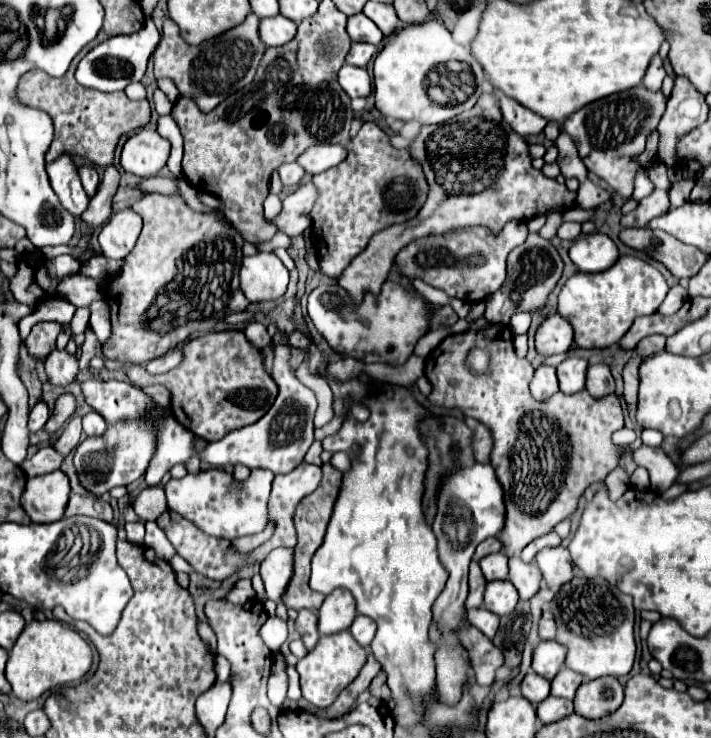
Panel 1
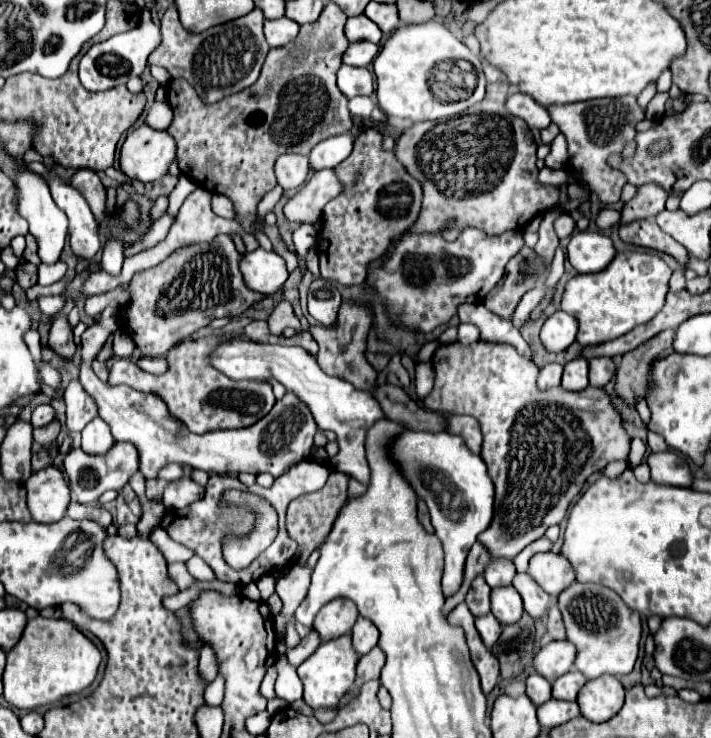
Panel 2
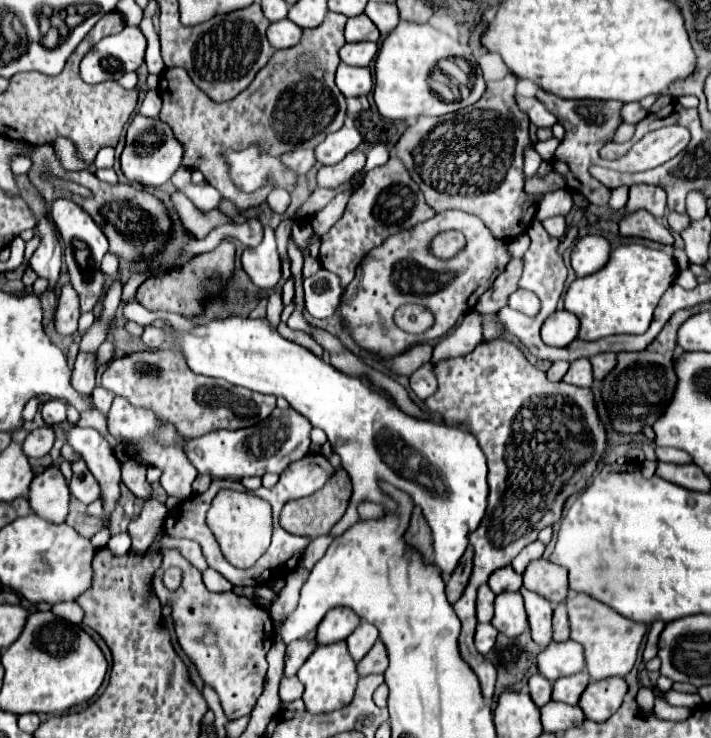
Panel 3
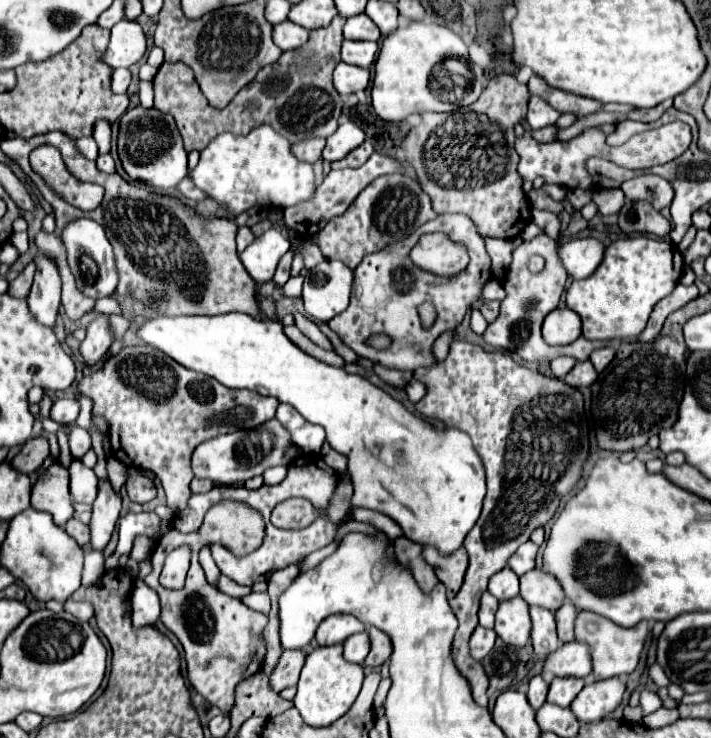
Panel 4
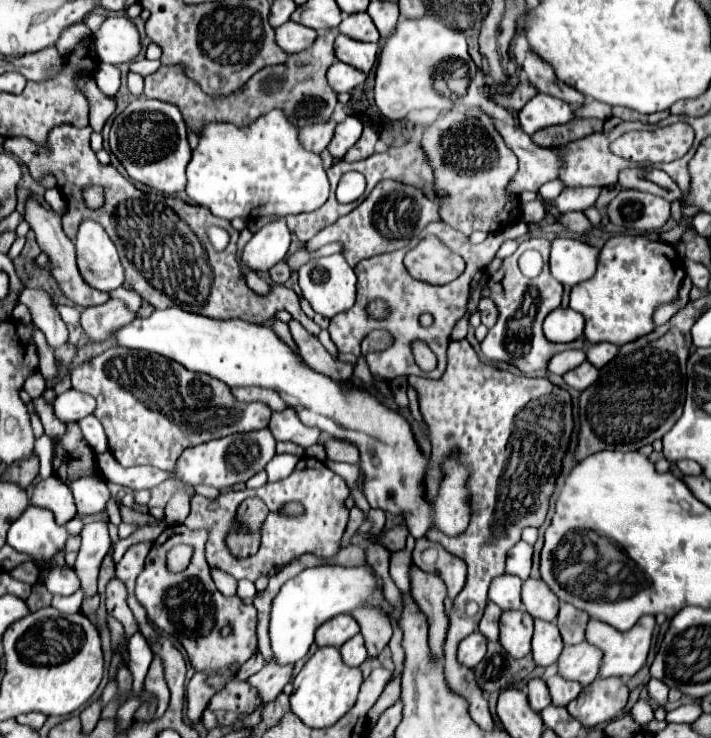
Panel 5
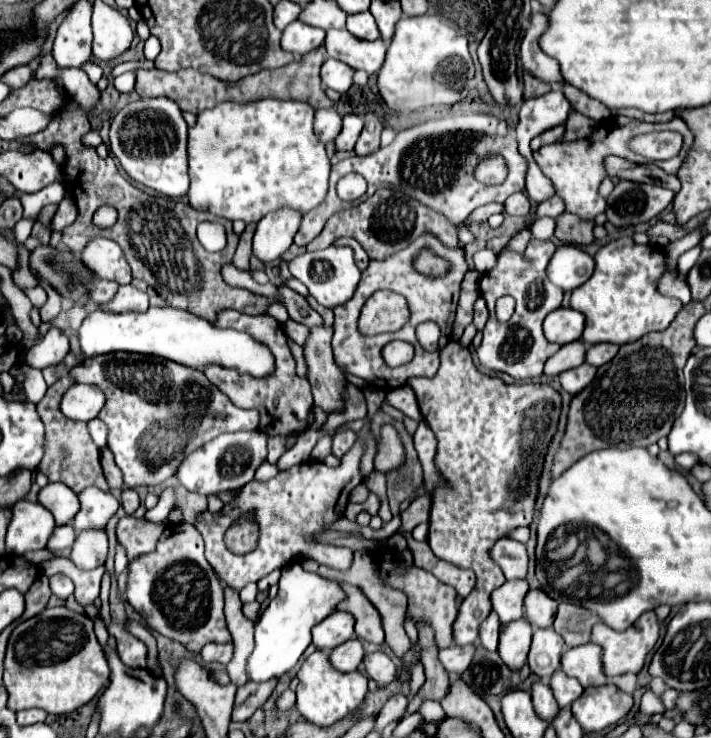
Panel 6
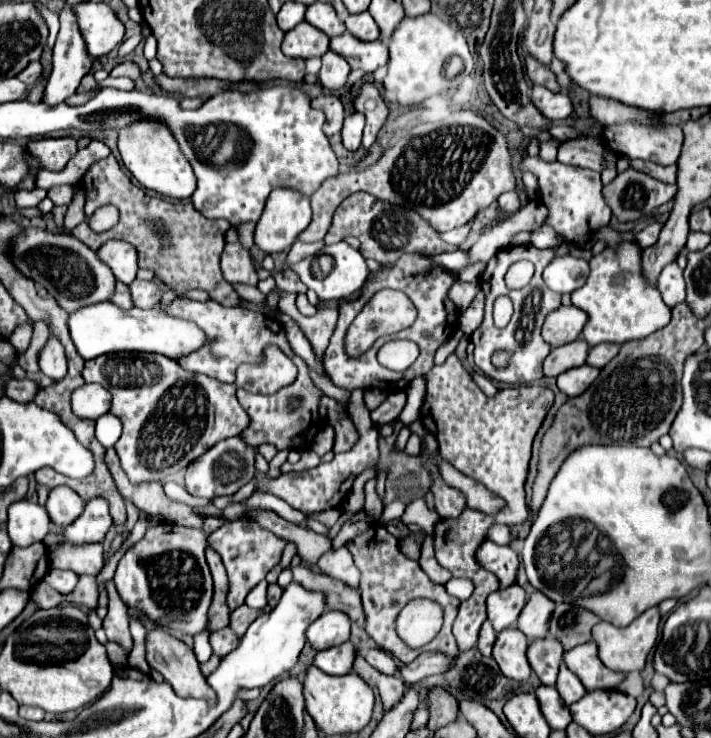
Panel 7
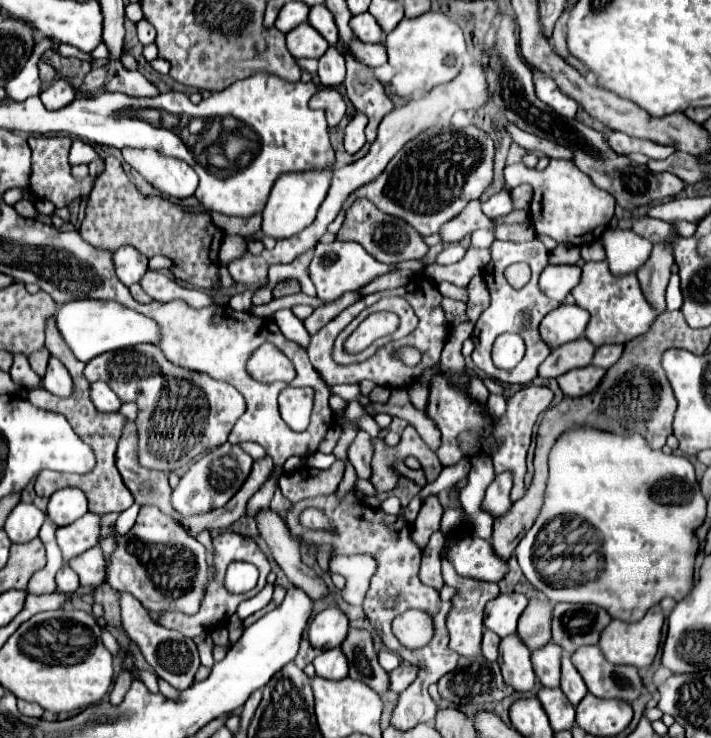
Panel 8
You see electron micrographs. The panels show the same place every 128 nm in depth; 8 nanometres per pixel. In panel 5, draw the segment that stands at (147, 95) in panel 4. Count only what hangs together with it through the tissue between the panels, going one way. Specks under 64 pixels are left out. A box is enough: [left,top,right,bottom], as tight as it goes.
[128,72,144,96]

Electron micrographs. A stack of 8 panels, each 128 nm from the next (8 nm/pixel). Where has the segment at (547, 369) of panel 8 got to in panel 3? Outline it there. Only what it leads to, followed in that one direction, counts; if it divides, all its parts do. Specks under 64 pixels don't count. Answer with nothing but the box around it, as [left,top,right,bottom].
[546,360,570,382]

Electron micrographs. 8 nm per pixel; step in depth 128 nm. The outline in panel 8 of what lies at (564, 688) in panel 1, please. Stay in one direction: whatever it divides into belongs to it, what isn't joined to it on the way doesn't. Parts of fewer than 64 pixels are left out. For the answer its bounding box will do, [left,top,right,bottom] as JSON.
[560,652,588,706]

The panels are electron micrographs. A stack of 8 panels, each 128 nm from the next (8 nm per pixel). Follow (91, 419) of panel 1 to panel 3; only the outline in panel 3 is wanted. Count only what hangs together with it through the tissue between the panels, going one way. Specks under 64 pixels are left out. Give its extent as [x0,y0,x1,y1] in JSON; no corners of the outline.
[68,426,120,528]

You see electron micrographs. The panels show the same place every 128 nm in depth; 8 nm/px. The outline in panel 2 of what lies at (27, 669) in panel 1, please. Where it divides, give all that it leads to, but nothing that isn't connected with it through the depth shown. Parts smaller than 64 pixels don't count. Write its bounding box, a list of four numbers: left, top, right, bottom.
[4,616,100,710]

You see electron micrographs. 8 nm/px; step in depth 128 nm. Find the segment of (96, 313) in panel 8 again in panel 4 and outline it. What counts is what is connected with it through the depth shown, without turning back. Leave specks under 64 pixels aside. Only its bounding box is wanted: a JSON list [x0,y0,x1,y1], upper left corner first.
[136,312,486,554]

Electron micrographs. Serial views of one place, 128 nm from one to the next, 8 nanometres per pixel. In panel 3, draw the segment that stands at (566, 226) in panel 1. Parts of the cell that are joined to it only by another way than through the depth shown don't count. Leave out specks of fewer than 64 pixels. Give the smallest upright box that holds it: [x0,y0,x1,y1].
[542,216,566,238]

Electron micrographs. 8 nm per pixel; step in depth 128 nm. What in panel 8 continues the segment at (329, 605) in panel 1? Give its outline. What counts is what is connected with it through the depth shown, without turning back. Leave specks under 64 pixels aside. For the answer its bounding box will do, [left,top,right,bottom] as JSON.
[308,606,348,650]

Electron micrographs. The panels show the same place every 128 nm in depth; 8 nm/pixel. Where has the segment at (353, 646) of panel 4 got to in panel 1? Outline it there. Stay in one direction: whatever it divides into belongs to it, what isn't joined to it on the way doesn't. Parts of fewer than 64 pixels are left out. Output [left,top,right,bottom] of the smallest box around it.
[350,614,376,648]

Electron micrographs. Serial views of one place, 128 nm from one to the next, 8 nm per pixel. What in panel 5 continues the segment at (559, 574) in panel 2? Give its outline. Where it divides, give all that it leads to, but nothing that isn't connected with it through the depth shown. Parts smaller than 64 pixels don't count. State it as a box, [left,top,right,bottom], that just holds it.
[522,578,558,622]

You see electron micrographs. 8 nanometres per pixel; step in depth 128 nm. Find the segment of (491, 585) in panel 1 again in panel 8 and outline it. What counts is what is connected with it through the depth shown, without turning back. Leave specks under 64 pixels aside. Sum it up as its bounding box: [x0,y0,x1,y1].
[500,634,534,692]

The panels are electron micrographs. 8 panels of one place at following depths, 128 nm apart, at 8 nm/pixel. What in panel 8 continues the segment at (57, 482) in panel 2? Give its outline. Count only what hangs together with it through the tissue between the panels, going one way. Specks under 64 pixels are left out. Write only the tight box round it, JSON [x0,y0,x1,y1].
[48,488,88,526]

